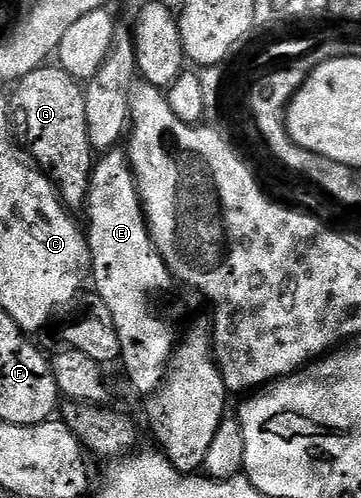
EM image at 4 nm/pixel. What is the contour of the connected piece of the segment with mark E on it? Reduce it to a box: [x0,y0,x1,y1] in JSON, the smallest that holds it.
[84,147,228,475]

